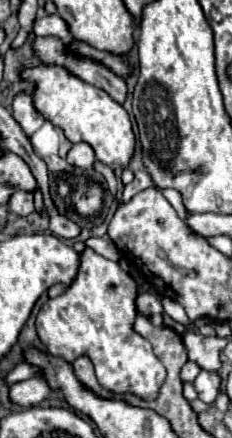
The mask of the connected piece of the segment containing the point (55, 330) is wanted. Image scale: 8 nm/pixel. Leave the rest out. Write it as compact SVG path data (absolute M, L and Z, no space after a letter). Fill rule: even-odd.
M84 248L74 282L64 294L50 298L40 308L36 318L38 336L52 356L62 356L68 362L86 354L104 388L154 400L166 380L166 368L156 358L150 342L134 330L134 320L138 316L134 306L136 296L138 286L134 278L128 276L118 262L96 254L92 248Z

